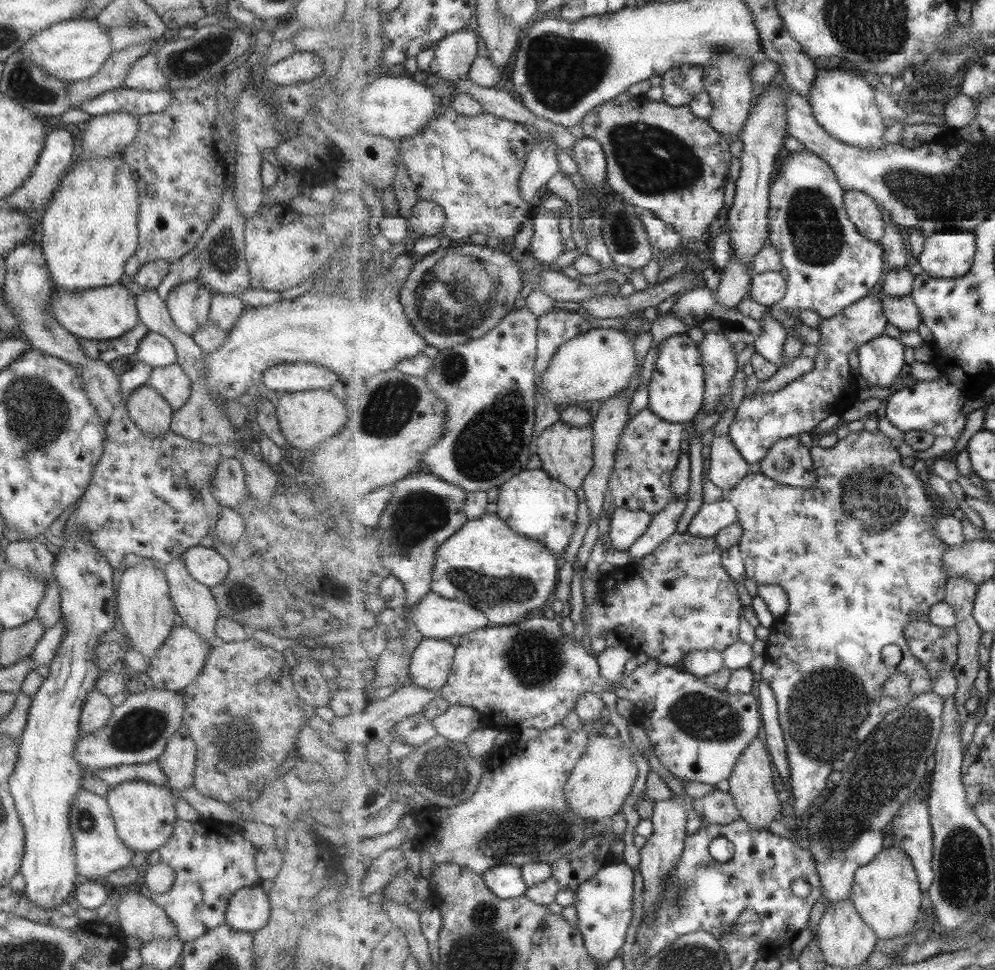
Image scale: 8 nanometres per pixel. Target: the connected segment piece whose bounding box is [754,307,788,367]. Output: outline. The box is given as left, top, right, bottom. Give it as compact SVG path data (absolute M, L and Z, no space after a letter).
M767 307L767 312L765 312L765 316L759 320L759 323L761 323L763 333L754 343L755 352L781 367L788 333L781 322L773 316L773 307Z

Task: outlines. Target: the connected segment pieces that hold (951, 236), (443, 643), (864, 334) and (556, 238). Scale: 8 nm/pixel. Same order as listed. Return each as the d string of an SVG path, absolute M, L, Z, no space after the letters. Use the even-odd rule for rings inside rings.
M937 232L924 241L923 251L917 260L923 272L933 277L956 279L967 276L976 259L978 251L977 234L967 232Z
M424 638L412 654L411 682L427 690L442 689L451 675L456 652L457 645L445 639Z
M877 294L851 304L837 316L821 320L816 328L820 332L820 340L813 370L799 376L781 390L755 391L741 403L730 428L730 437L745 460L751 464L760 463L775 442L799 436L803 432L813 434L815 426L831 414L841 417L845 410L853 408L863 383L860 377L851 372L849 356L853 350L858 352L862 344L885 335L889 324L881 297Z
M540 209L533 221L534 234L528 252L540 264L548 266L566 250L565 242L562 242L561 230L559 230L559 219L553 214L553 210L549 212L549 210Z

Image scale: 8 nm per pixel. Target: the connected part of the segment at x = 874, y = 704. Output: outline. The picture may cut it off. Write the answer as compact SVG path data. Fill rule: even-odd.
M865 429L851 432L845 438L838 440L833 447L821 448L813 445L813 457L815 469L817 469L817 486L813 488L799 488L798 486L783 485L762 472L749 473L735 489L722 492L721 498L730 500L739 513L739 524L744 529L744 538L741 540L741 553L745 560L746 575L751 578L758 587L766 585L778 585L787 592L790 599L790 607L787 615L777 617L777 622L769 629L770 635L765 646L765 664L761 672L762 680L769 682L775 691L775 698L779 707L780 721L784 730L789 754L789 768L791 768L791 789L794 798L793 812L797 816L807 814L807 810L813 806L813 802L819 798L819 794L827 788L827 780L831 772L842 772L851 764L857 750L863 744L871 732L883 722L883 719L894 710L906 707L921 694L931 691L933 678L924 668L924 665L912 654L907 642L906 628L911 621L911 612L928 613L931 607L946 600L946 589L949 574L944 570L942 562L943 554L950 548L943 540L935 538L931 529L933 516L938 517L939 511L931 499L931 491L926 483L925 474L913 472L912 465L905 465L897 449L898 444L877 430L870 432ZM896 644L902 652L902 661L896 666L884 666L880 658L880 652L889 646ZM893 674L907 674L911 678L911 689L903 697L895 698L885 695L885 682Z

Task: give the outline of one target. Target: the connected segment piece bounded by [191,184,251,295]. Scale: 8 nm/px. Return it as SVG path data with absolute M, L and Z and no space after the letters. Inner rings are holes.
M234 186L222 193L221 202L215 216L208 222L199 240L192 248L195 260L199 262L199 274L196 280L212 292L237 295L243 289L249 289L249 272L244 258L244 219L233 199Z

